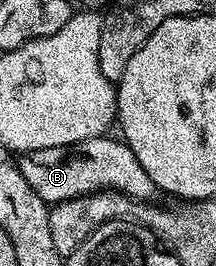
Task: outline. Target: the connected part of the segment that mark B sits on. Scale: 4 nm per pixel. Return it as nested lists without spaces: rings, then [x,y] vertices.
[[[104,136],[90,138],[72,146],[43,148],[24,153],[18,159],[19,171],[25,180],[29,180],[29,188],[41,196],[48,204],[68,202],[74,198],[84,198],[87,194],[97,194],[105,190],[113,190],[126,194],[136,200],[151,200],[157,191],[153,180],[149,180],[149,172],[141,168],[137,156],[127,147],[126,142],[118,137]]]

